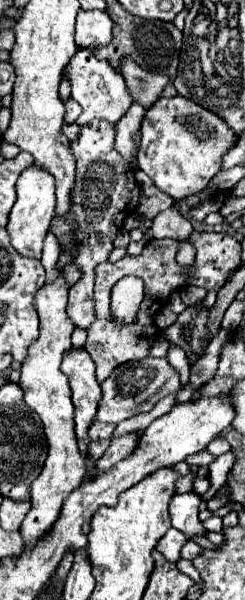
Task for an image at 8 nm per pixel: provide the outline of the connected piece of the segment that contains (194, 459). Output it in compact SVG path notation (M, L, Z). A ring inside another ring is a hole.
M204 449L204 451L200 451L200 453L190 455L190 457L186 459L186 463L190 463L190 465L200 465L200 467L202 467L202 465L204 465L204 467L208 467L214 459L216 459L216 457Z

